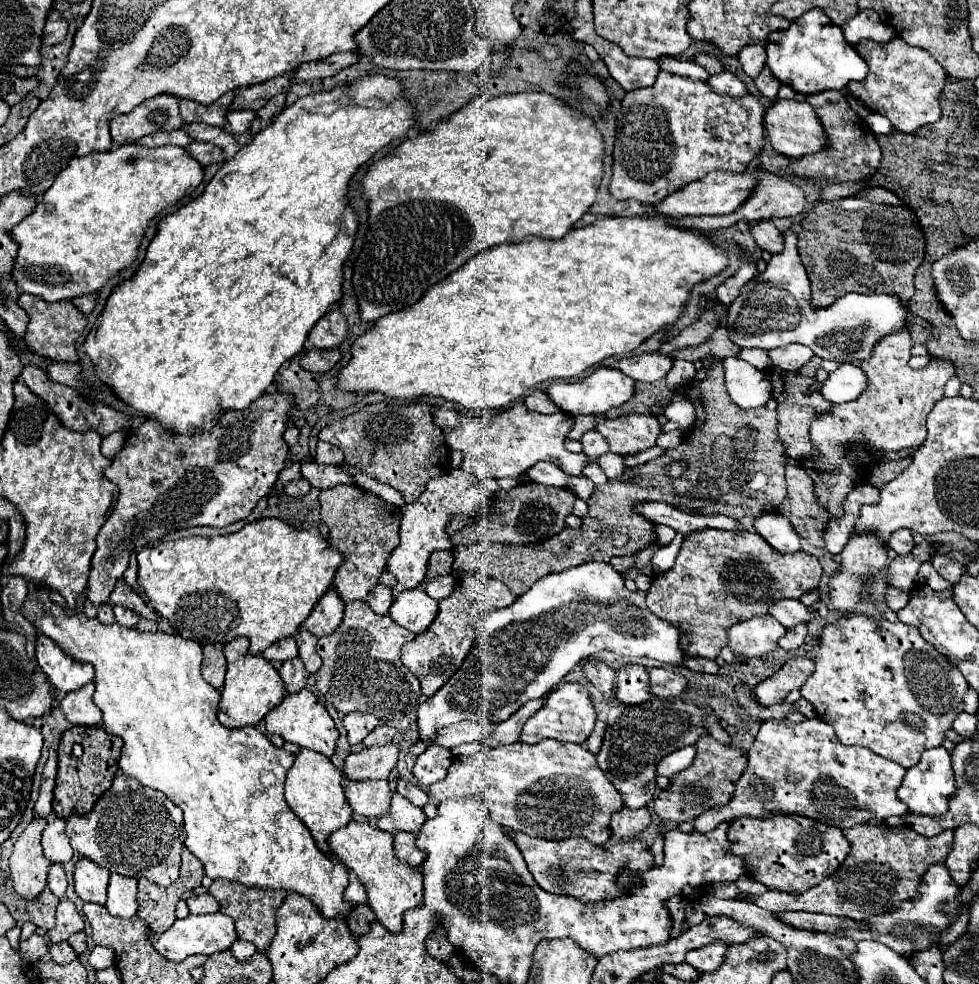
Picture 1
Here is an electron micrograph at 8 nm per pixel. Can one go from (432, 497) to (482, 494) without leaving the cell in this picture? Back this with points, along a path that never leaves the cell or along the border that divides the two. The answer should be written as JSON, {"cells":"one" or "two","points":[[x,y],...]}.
{"cells":"one","points":[[438,507],[459,507]]}

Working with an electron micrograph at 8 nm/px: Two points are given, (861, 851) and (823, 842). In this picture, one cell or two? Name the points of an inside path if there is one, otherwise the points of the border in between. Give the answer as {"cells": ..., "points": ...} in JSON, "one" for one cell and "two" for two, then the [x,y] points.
{"cells":"two","points":[[802,893],[805,893],[812,887],[816,887],[816,885],[830,877],[850,854],[850,842],[844,835],[843,830]]}

